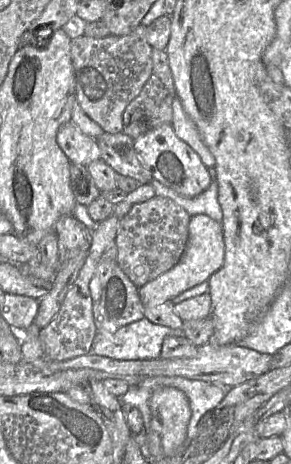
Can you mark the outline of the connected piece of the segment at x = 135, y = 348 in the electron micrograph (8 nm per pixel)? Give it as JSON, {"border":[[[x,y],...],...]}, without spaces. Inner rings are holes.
{"border":[[[143,317],[115,333],[98,332],[90,354],[124,361],[158,359],[167,336],[185,337],[182,328],[171,329]]]}

